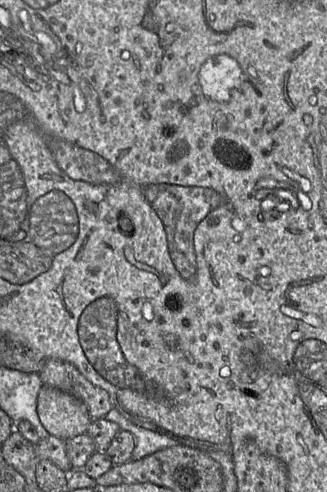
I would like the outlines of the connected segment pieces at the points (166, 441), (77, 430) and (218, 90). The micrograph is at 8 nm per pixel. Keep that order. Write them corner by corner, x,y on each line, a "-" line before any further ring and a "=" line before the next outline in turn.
114,408
104,418
118,424
122,431
130,432
134,435
136,446
132,453
132,460
140,460
159,450
179,444
171,436
136,426
=
42,386
39,391
37,414
50,436
63,440
85,434
93,422
80,399
49,386
=
218,55
201,67
199,80
206,97
217,102
227,102
233,90
241,84
241,70
229,56

